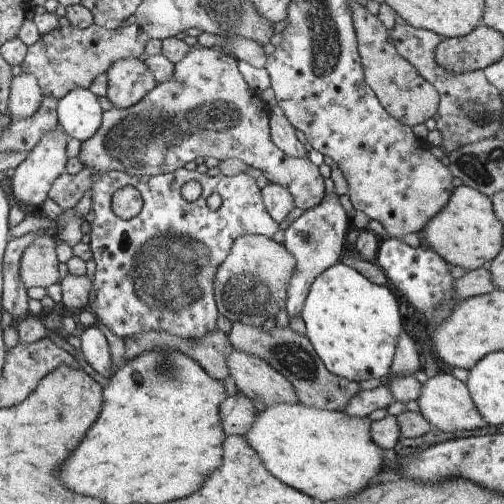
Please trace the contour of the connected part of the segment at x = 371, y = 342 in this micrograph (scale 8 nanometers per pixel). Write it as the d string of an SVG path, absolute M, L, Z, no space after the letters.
M338 261L312 282L301 316L306 326L305 335L319 359L332 374L358 383L370 378L384 381L389 377L396 346L404 328L405 316L398 308L398 300L386 286L372 284L354 268Z

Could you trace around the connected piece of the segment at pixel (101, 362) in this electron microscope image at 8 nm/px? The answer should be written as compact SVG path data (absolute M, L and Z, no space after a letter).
M97 324L88 327L80 336L79 354L100 376L112 375L112 356L109 342Z

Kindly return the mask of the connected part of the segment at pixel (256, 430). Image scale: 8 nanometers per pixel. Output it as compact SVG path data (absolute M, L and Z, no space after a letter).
M298 402L296 404L272 404L259 412L252 428L244 435L250 448L258 452L262 464L282 480L284 484L305 492L318 502L352 498L370 486L370 480L385 468L384 449L372 440L372 420L368 416L350 416L346 411L318 410Z

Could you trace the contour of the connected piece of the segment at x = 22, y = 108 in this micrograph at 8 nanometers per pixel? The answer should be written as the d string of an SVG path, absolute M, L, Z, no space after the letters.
M34 74L15 76L11 80L8 110L13 121L28 118L40 108L43 100L42 88Z

